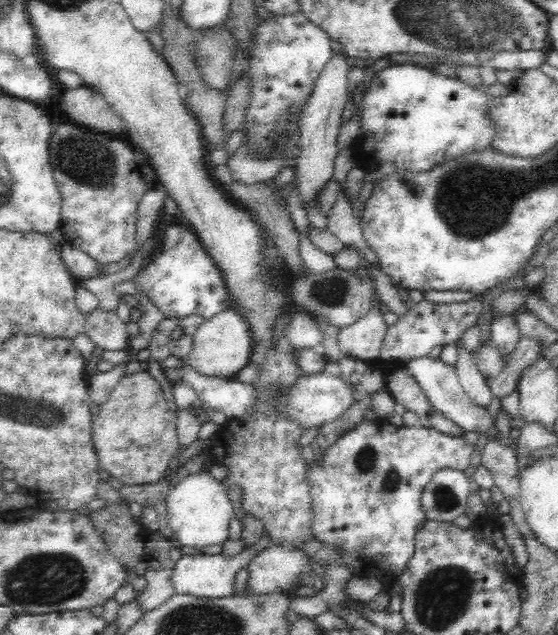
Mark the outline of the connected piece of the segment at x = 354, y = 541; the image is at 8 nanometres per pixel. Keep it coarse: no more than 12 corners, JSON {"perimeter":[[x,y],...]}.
{"perimeter":[[363,419],[305,478],[314,538],[392,588],[464,434]]}

